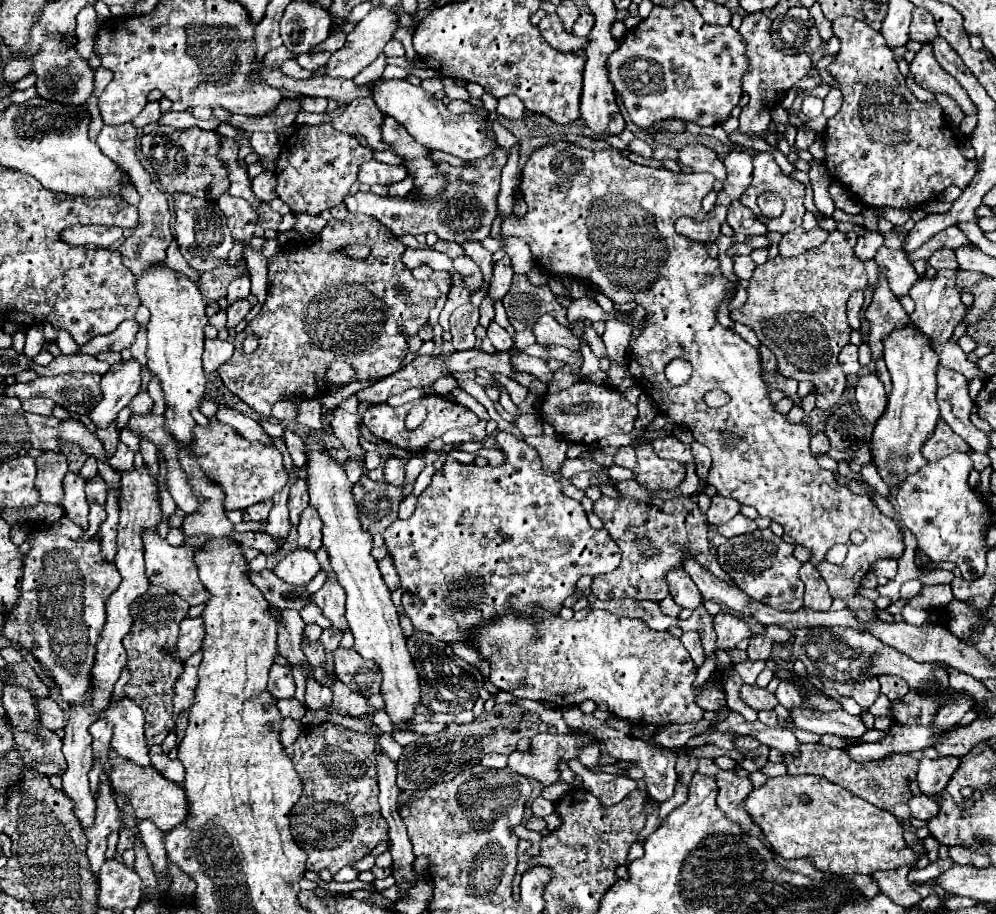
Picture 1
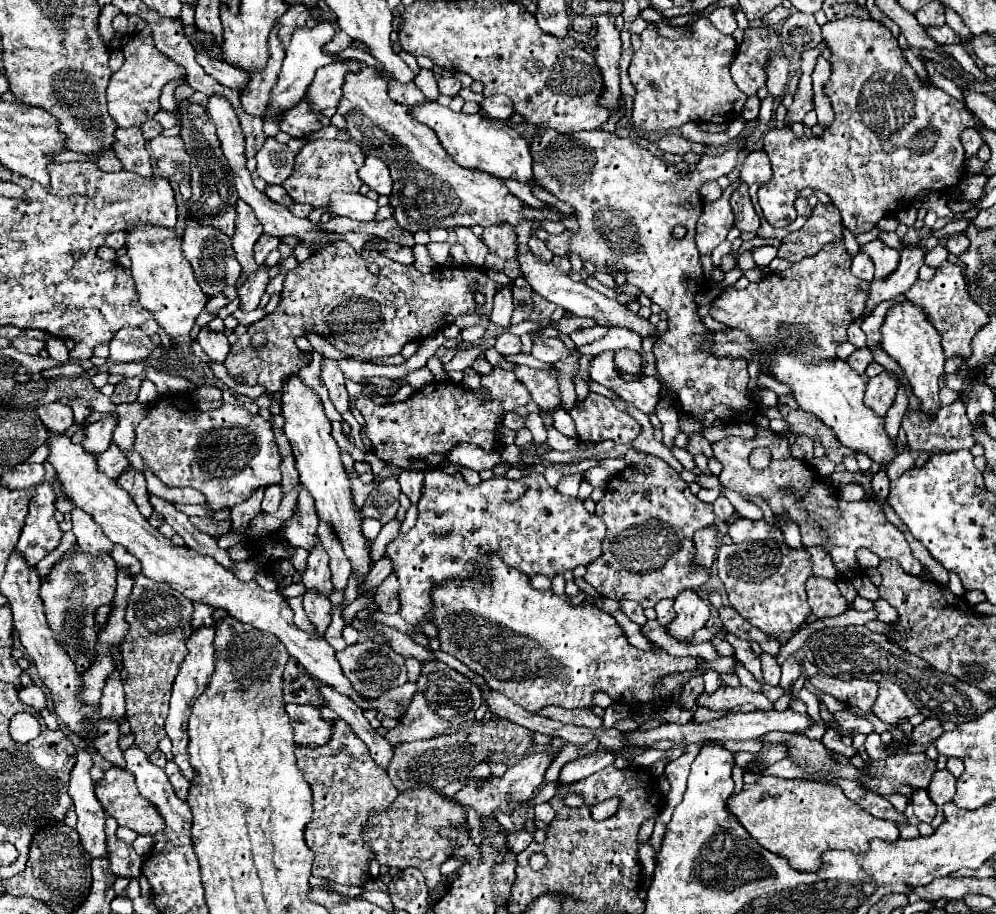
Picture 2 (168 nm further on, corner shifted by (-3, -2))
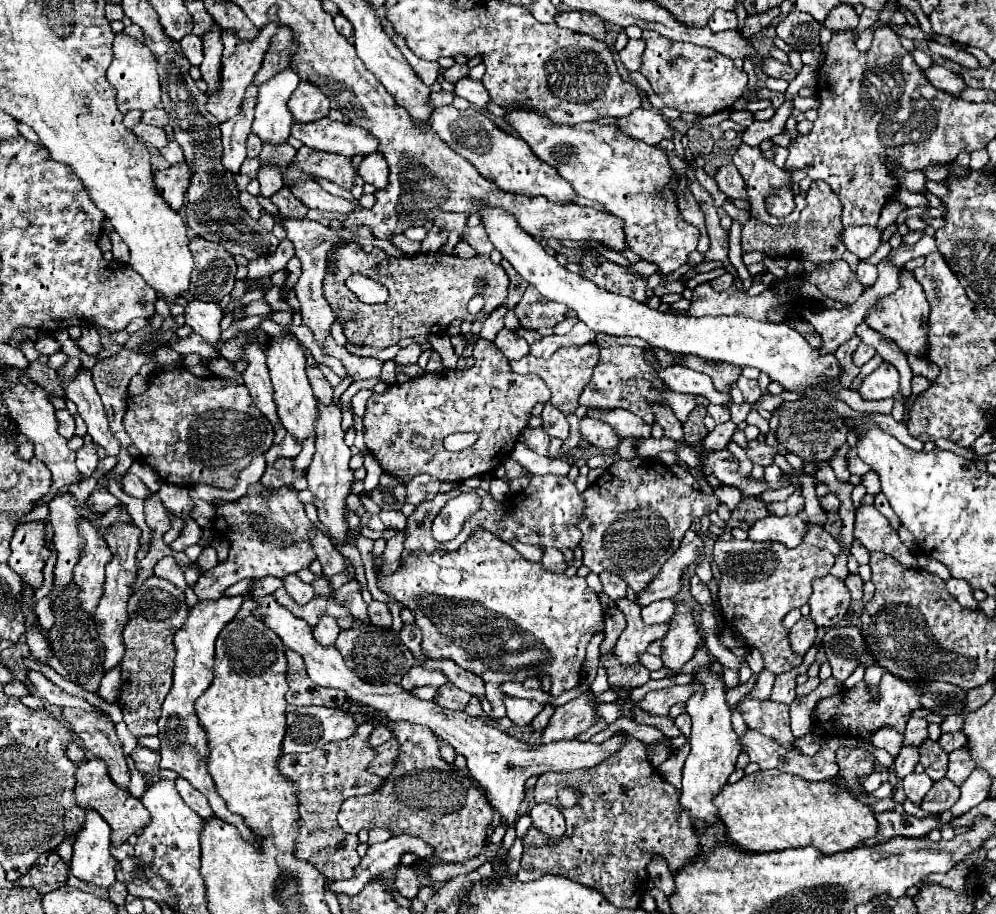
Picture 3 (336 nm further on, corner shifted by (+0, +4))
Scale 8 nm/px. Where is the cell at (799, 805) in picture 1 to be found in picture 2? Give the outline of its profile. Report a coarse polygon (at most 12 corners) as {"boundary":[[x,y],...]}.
{"boundary":[[761,777],[727,809],[767,851],[817,871],[899,829],[837,785]]}

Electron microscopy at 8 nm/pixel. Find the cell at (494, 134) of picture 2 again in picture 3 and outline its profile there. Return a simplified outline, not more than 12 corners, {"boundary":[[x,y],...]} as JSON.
{"boundary":[[472,107],[430,127],[500,189],[572,201],[572,185]]}

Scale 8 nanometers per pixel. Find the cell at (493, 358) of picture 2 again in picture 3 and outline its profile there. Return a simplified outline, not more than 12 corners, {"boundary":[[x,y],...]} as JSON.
{"boundary":[[596,345],[562,347],[550,359],[524,355],[514,373],[540,375],[552,405],[578,407],[596,361]]}

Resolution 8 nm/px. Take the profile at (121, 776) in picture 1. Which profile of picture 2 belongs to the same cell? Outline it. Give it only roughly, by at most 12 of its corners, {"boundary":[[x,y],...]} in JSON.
{"boundary":[[109,767],[95,795],[119,827],[163,831],[127,769]]}

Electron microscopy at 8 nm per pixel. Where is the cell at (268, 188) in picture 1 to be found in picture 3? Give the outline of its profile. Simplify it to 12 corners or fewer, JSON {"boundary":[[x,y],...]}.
{"boundary":[[284,185],[270,201],[290,217],[304,217],[308,207]]}

